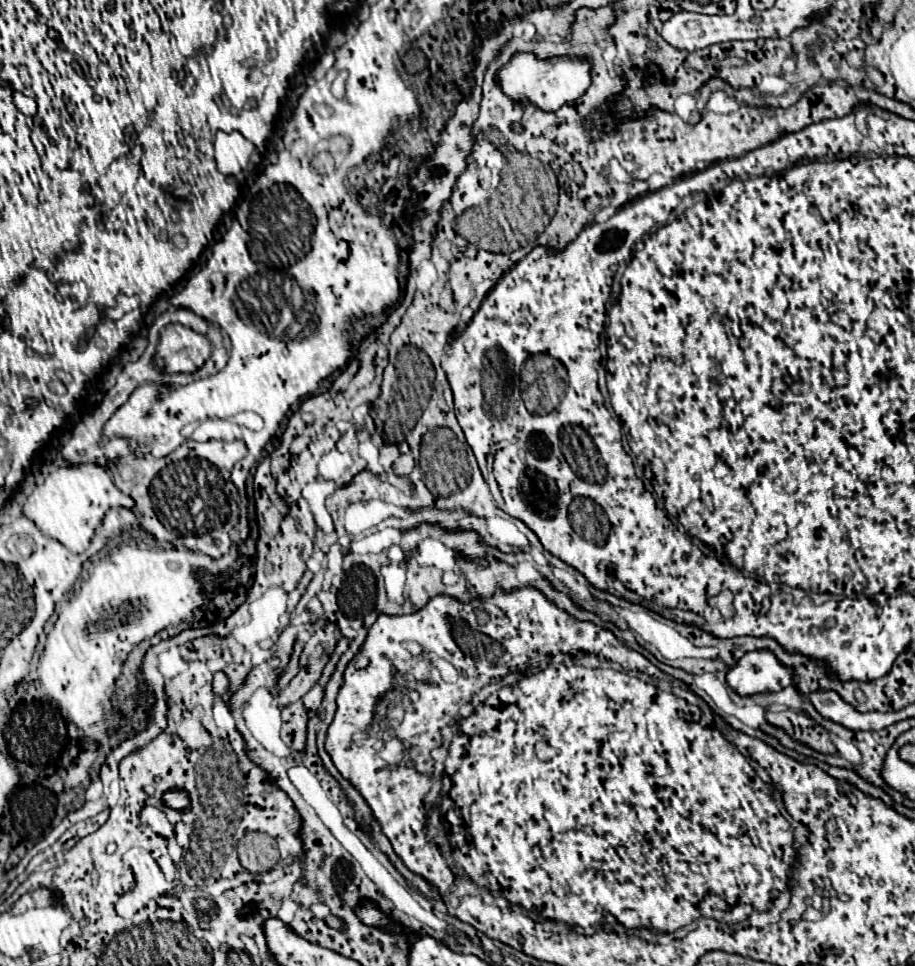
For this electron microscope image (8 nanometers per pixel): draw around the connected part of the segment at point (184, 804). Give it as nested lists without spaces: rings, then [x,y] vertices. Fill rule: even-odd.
[[[167,792],[165,796],[163,796],[163,800],[165,800],[165,804],[169,806],[169,808],[175,808],[175,810],[185,810],[185,808],[189,808],[189,796],[185,794],[185,792]]]

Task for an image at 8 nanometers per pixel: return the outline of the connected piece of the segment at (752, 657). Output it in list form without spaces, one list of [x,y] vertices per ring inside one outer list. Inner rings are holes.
[[[769,650],[747,652],[727,674],[727,684],[741,696],[777,692],[793,680],[793,668],[781,664]]]

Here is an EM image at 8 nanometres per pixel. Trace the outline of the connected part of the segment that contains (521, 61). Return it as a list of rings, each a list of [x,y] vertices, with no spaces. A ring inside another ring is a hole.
[[[515,52],[511,60],[497,70],[497,84],[517,104],[533,104],[543,112],[557,112],[567,102],[581,98],[591,84],[591,60],[587,56],[549,56],[539,58],[535,52]]]

